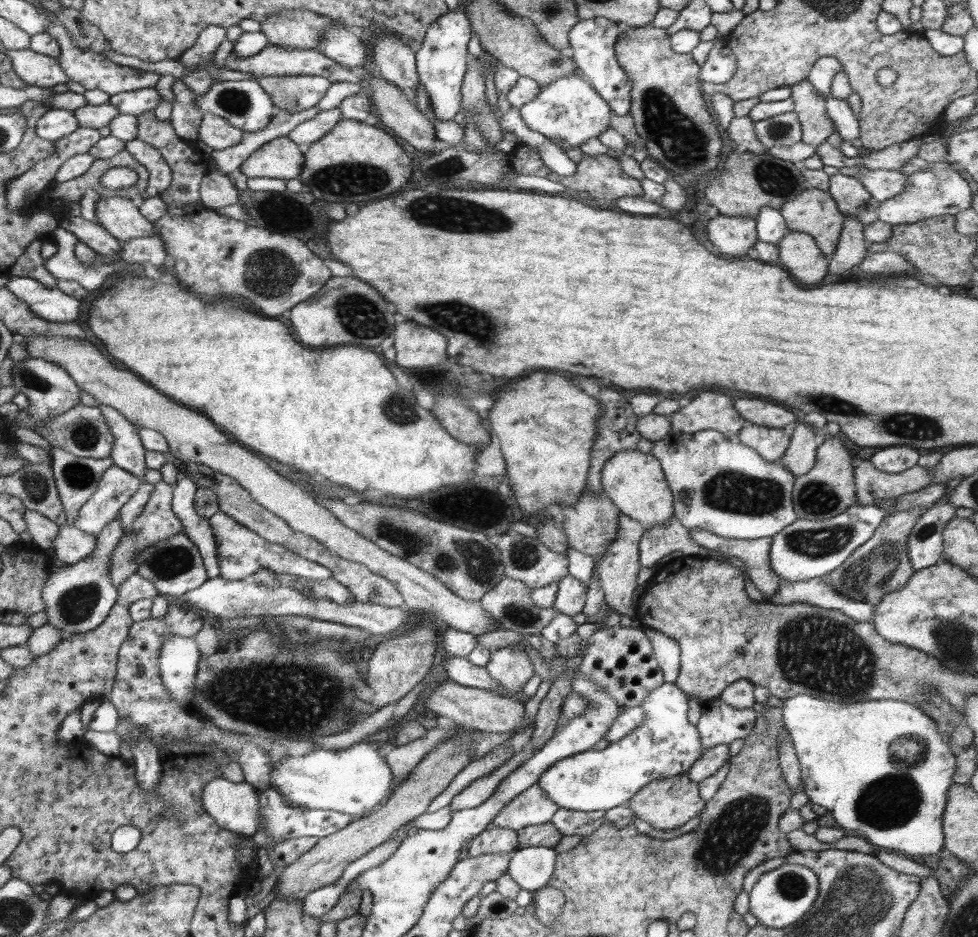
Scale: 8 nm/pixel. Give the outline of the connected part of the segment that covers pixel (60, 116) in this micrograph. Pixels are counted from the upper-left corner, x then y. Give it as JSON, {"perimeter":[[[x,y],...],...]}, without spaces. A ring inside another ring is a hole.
{"perimeter":[[[51,108],[40,116],[35,131],[40,138],[54,143],[56,140],[66,138],[78,127],[78,119],[74,111]]]}

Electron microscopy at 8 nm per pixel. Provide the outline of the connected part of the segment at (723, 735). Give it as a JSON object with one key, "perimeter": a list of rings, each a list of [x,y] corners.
{"perimeter":[[[719,697],[703,701],[701,706],[701,715],[695,725],[704,751],[720,744],[730,745],[737,738],[744,739],[755,725],[757,714],[753,708],[736,710]]]}

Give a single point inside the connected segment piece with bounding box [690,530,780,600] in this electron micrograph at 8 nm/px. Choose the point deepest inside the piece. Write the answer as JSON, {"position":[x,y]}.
{"position":[755,554]}

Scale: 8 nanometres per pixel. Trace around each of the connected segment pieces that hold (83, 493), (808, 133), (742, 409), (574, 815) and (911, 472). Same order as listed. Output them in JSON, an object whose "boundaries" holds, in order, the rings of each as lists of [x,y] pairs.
{"boundaries":[[[[52,445],[50,450],[55,485],[67,516],[66,525],[74,524],[82,505],[94,494],[104,471],[114,465],[111,457],[80,457]]],[[[804,79],[790,87],[791,109],[802,125],[801,141],[806,144],[822,144],[836,132],[832,119],[826,114],[826,98],[816,87]]],[[[738,398],[735,408],[747,421],[767,427],[782,429],[797,420],[790,408],[786,410],[787,407],[764,402],[761,398]]],[[[627,804],[616,806],[606,812],[602,810],[581,812],[559,808],[550,822],[558,829],[560,834],[587,837],[594,833],[596,829],[600,828],[600,826],[603,826],[606,821],[610,821],[613,824],[620,819],[635,820],[633,813],[629,810]]],[[[864,460],[854,468],[854,478],[857,504],[874,505],[886,498],[898,498],[932,484],[932,470],[916,465],[888,474],[878,470],[870,460]]]]}

